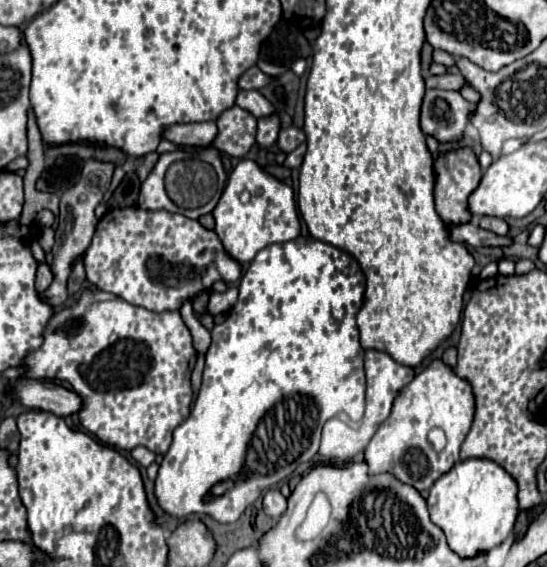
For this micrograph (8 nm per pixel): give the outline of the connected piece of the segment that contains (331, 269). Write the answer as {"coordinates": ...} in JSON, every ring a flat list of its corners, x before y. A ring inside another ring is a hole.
{"coordinates":[[297,237,287,243,275,243,257,253,249,269,243,273,241,283,239,283,239,299,235,307,231,309,229,317,221,323,215,325,211,335,211,347,207,351,207,363,203,371,203,385,197,395,197,401,191,409,191,415,183,425,179,425,173,433,173,443,169,451,165,453,159,473,155,479,155,497,159,507,171,515,171,517,185,517,189,513,203,513,211,515,219,523,235,523,243,511,263,493,263,489,269,489,271,485,287,479,299,463,309,461,317,449,319,449,319,437,321,437,321,427,327,419,337,417,345,413,345,417,353,423,361,421,363,409,365,409,365,371,363,371,363,347,359,345,359,331,355,325,357,311,363,303,363,291,365,291,365,277,359,267,359,263,345,251,317,241,313,237]]}

